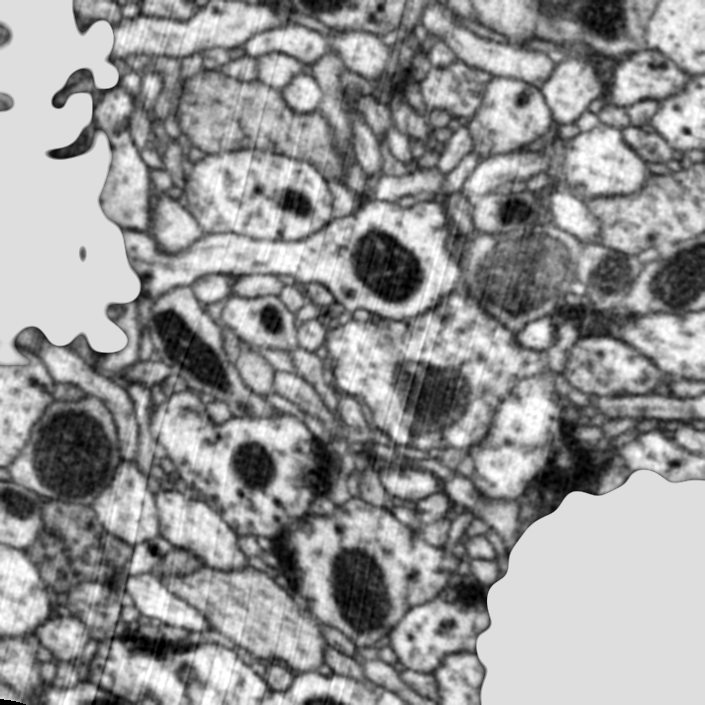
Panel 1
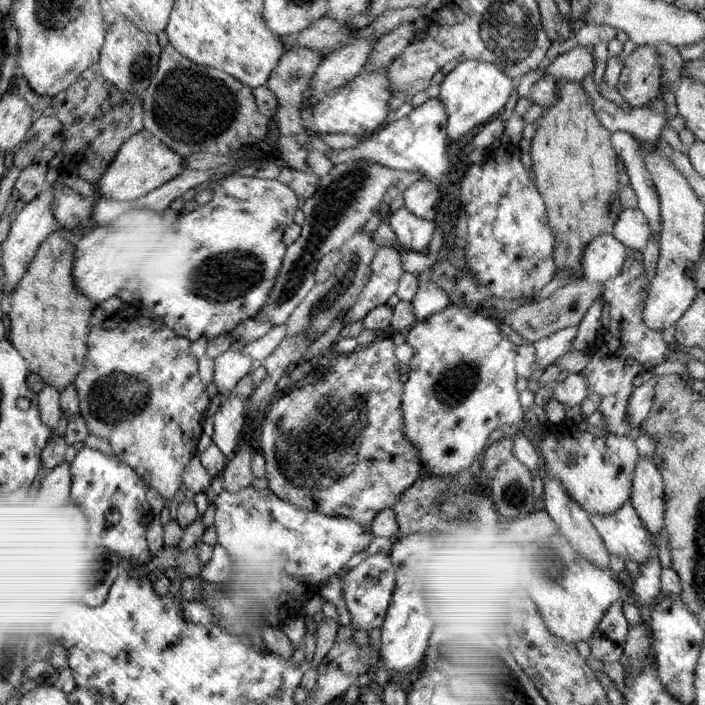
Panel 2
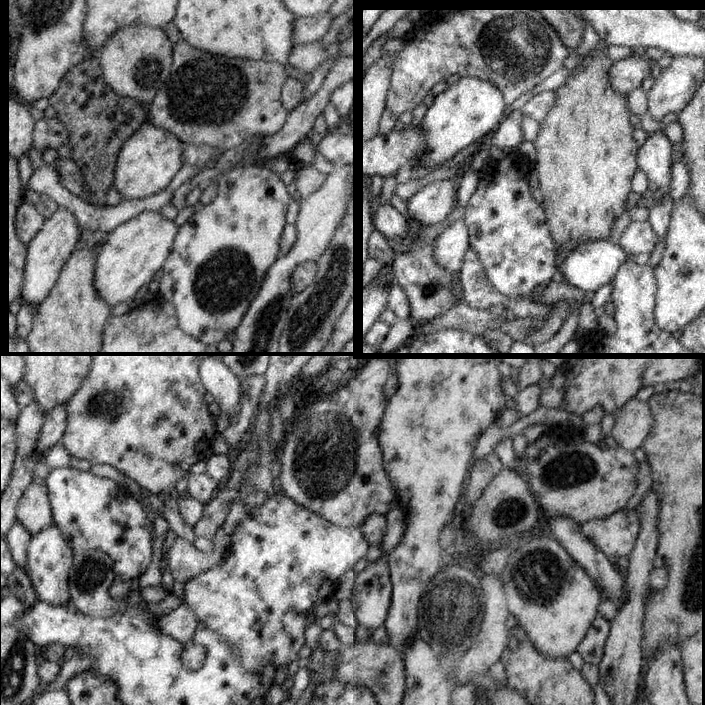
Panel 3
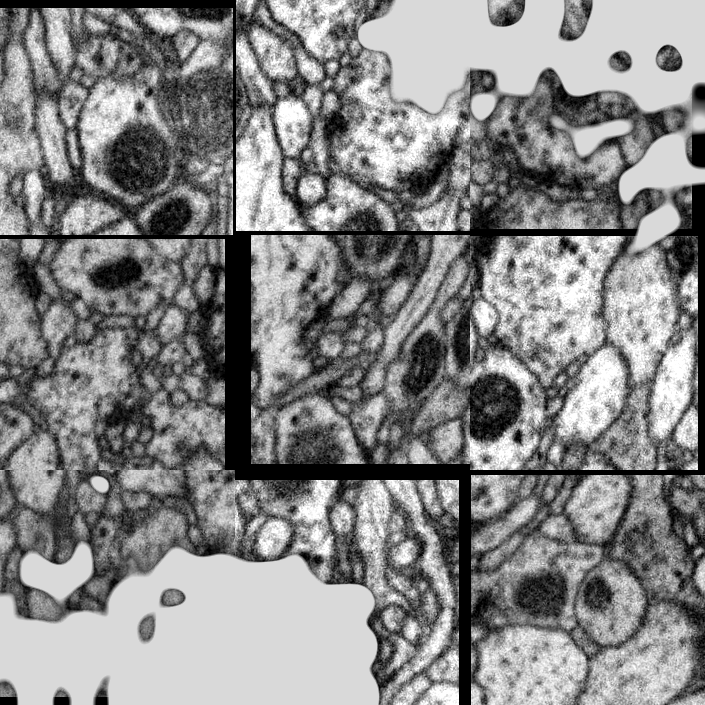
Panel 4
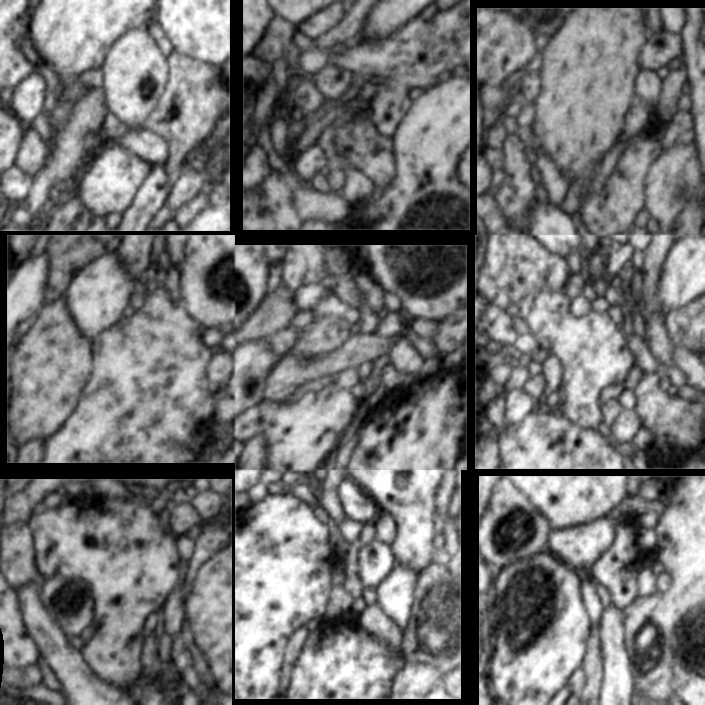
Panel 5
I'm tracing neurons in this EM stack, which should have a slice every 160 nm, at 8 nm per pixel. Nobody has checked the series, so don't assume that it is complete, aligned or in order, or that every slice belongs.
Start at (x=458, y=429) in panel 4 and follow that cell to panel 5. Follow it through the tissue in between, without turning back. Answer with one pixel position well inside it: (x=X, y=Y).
(x=304, y=266)

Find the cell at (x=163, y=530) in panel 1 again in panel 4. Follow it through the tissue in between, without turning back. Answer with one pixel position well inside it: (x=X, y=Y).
(x=601, y=385)

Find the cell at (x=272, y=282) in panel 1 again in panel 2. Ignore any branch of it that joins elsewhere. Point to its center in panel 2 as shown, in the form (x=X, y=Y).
(x=414, y=234)

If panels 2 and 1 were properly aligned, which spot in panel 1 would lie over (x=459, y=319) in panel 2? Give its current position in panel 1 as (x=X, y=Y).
(x=334, y=258)

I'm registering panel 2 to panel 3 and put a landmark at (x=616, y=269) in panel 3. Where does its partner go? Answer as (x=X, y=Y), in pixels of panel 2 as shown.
(x=617, y=263)

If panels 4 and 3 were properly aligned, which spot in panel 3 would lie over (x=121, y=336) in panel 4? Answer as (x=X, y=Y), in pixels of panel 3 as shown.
(x=566, y=408)

